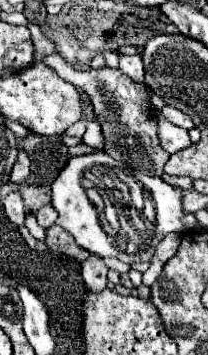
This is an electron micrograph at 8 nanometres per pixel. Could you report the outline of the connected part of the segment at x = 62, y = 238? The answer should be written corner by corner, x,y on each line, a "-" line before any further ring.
52,225
50,229
46,229
46,245
52,249
52,251
58,251
58,253
64,253
76,261
84,261
86,257
90,257
90,253
86,253
82,247
78,247
72,239
72,235
68,235
62,227
58,225

